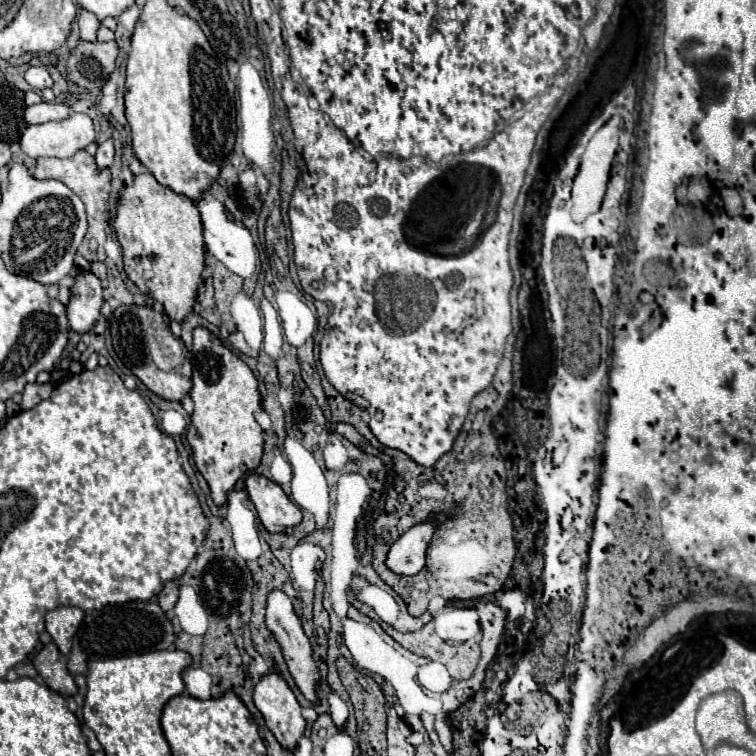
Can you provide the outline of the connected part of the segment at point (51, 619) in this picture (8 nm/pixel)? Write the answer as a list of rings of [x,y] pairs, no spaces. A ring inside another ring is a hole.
[[[60,606],[46,614],[46,630],[62,654],[70,652],[70,640],[76,634],[84,612],[74,606]]]

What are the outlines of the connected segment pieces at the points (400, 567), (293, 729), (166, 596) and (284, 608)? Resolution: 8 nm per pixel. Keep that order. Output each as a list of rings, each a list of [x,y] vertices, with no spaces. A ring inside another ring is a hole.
[[[416,524],[410,530],[406,530],[388,550],[386,556],[386,566],[394,574],[404,574],[404,576],[414,576],[424,568],[424,558],[426,558],[426,548],[432,540],[434,524]]]
[[[272,672],[272,674],[264,676],[264,678],[256,684],[256,688],[254,688],[254,704],[256,704],[256,708],[262,712],[268,730],[276,736],[276,740],[282,744],[282,748],[294,752],[296,746],[298,746],[298,740],[300,740],[302,734],[304,734],[306,720],[302,718],[302,708],[300,708],[298,700],[294,698],[292,690],[288,688],[288,684],[282,680],[280,674]]]
[[[166,582],[166,584],[164,584],[164,590],[158,594],[158,604],[160,604],[160,608],[162,608],[164,612],[168,612],[168,610],[174,608],[176,600],[178,600],[178,586],[176,586],[174,582]]]
[[[274,588],[268,598],[266,598],[266,626],[270,630],[270,634],[276,638],[276,642],[280,644],[282,648],[282,656],[286,660],[286,666],[296,682],[296,686],[302,690],[302,694],[310,700],[310,702],[316,702],[316,696],[314,696],[314,686],[316,686],[316,680],[318,680],[318,668],[316,668],[316,662],[312,658],[312,648],[310,648],[310,642],[302,630],[302,624],[300,624],[300,618],[296,616],[294,608],[292,608],[292,600],[286,592],[282,592],[280,588]]]

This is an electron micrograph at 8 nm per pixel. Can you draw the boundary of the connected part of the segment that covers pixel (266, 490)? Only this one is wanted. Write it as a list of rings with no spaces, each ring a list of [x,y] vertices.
[[[252,472],[244,480],[244,486],[252,504],[256,506],[262,526],[268,532],[284,532],[286,528],[300,524],[302,510],[284,494],[284,490],[276,482]]]

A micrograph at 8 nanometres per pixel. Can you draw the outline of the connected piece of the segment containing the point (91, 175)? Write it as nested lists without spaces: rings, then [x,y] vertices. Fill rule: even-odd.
[[[78,150],[72,158],[66,158],[66,160],[60,160],[60,158],[40,158],[36,168],[34,168],[34,176],[38,180],[44,180],[44,178],[56,178],[56,180],[62,180],[70,190],[74,190],[82,202],[86,204],[86,214],[88,214],[88,232],[84,236],[84,242],[80,244],[78,252],[94,262],[94,260],[104,260],[106,254],[104,254],[104,242],[106,242],[106,232],[104,232],[104,222],[106,222],[106,210],[108,210],[108,196],[110,196],[110,170],[102,170],[98,172],[96,170],[96,164],[94,164],[94,156],[90,156],[86,150]],[[92,242],[96,242],[96,248],[92,250]]]

